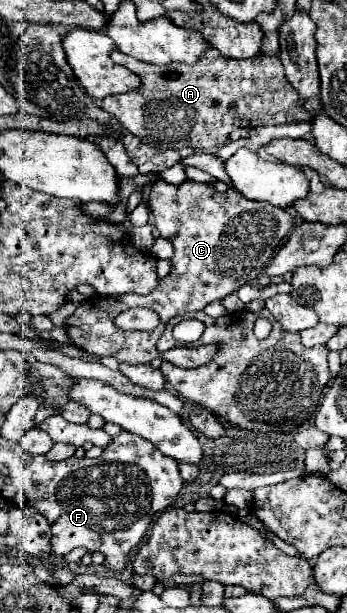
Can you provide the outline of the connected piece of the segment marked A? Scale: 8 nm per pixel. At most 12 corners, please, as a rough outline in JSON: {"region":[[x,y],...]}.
{"region":[[277,55],[151,65],[101,109],[151,147],[311,119]]}

